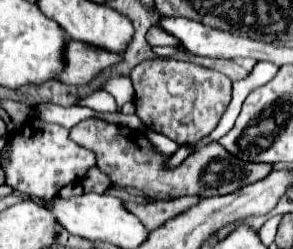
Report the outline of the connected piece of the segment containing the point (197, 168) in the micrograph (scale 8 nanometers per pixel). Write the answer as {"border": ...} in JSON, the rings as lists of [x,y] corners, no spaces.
{"border":[[[103,120],[79,122],[77,126],[71,128],[69,138],[75,144],[95,152],[99,170],[105,172],[115,186],[139,188],[145,194],[149,194],[151,200],[171,200],[177,196],[199,196],[199,198],[223,196],[223,194],[231,194],[251,182],[265,178],[273,170],[273,166],[267,166],[267,164],[239,162],[237,158],[231,158],[231,154],[227,154],[227,150],[221,150],[221,146],[217,142],[213,142],[213,144],[197,150],[195,154],[187,156],[183,160],[183,164],[179,168],[175,168],[173,172],[165,172],[163,168],[165,168],[167,156],[157,154],[151,148],[145,134],[141,138],[141,132],[137,132],[137,130],[131,130],[127,126],[109,124]]]}

